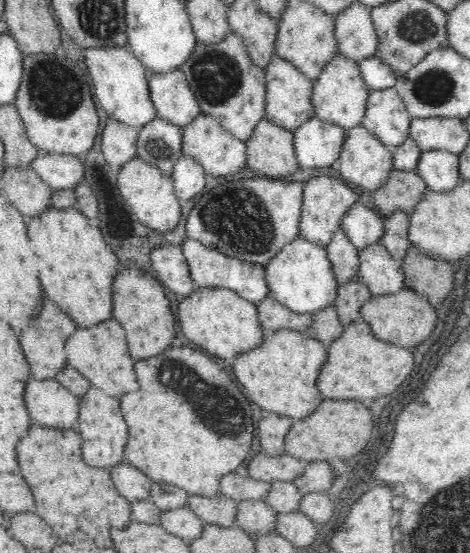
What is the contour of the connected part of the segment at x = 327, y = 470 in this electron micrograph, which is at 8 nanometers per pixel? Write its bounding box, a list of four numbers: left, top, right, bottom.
[293,460,335,494]

